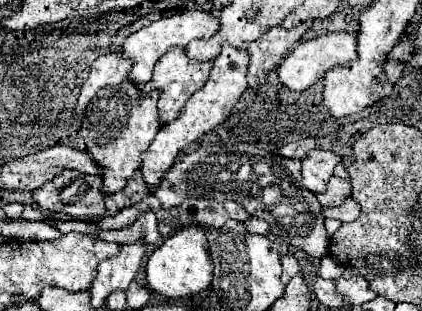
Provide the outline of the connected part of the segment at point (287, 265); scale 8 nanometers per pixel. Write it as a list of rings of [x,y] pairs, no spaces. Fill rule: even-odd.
[[[282,255],[282,267],[284,267],[282,283],[286,285],[300,271],[300,261],[296,257],[292,257],[292,255]]]

